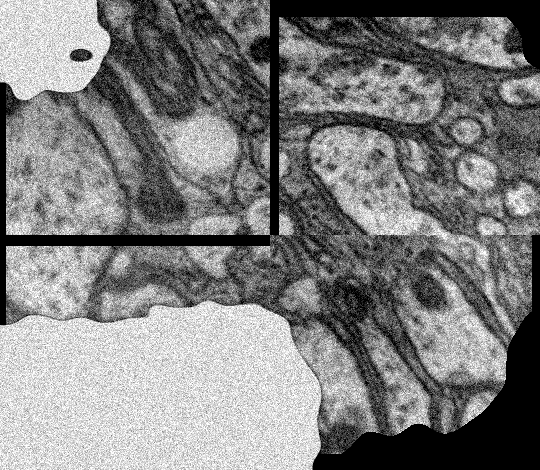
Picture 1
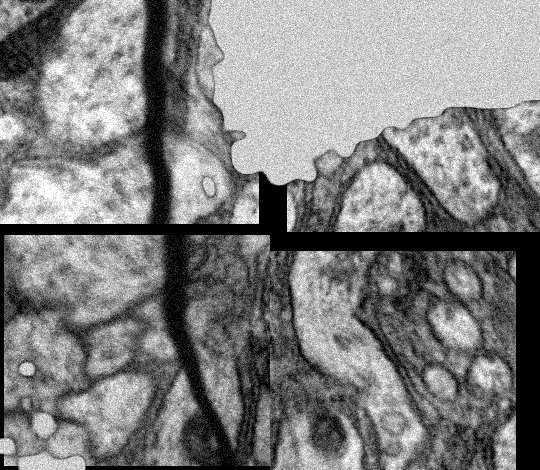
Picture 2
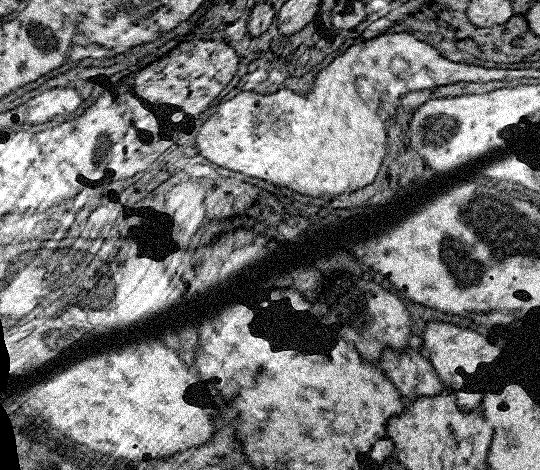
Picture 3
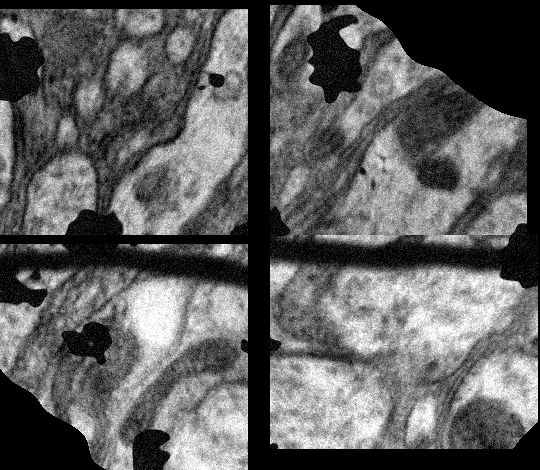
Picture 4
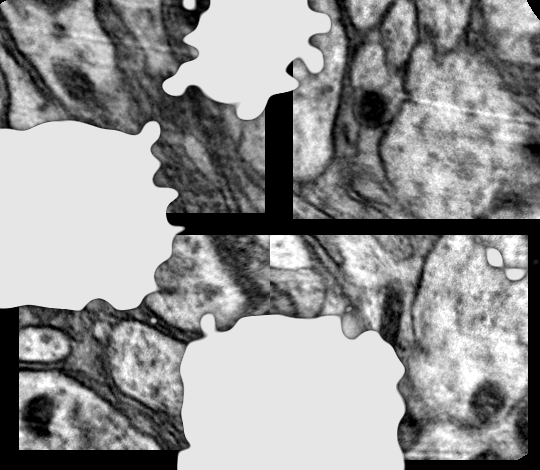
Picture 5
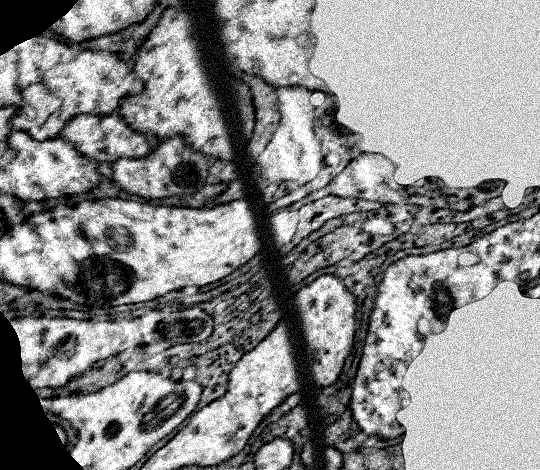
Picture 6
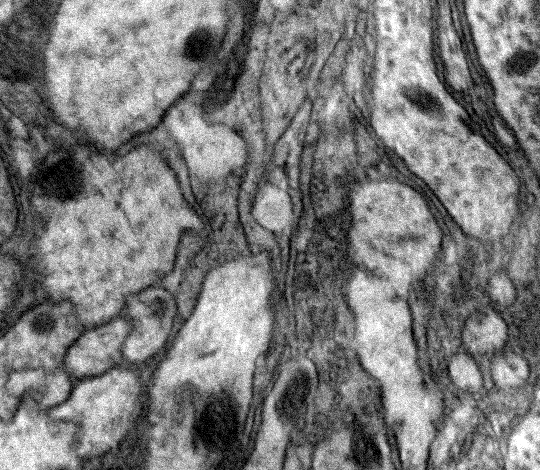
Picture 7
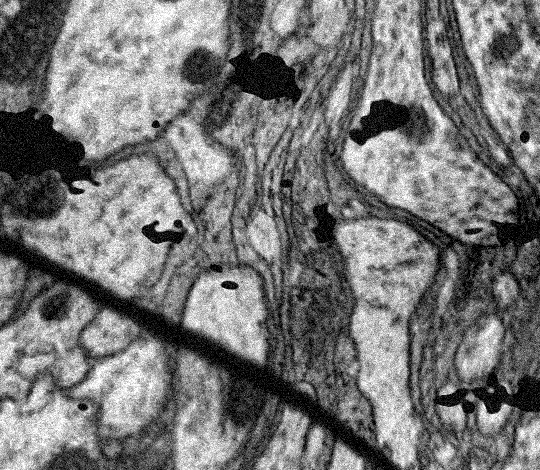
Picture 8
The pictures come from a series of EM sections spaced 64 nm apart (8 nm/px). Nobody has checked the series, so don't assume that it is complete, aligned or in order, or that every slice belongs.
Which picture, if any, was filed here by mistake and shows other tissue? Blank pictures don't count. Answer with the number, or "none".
none

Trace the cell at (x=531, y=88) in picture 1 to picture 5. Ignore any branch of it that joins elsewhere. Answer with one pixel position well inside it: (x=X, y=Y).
(x=45, y=343)

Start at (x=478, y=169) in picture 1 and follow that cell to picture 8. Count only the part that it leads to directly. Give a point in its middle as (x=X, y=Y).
(x=479, y=353)

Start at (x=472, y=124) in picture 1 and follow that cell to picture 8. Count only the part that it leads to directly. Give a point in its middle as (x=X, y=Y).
(x=506, y=291)

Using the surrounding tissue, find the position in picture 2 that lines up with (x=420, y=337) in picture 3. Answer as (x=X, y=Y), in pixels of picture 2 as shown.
(x=148, y=366)

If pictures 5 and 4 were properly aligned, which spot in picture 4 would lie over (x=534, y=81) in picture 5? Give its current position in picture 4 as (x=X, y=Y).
(x=505, y=346)

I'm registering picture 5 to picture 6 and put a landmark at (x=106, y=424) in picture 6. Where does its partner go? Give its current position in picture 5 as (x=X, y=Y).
(x=64, y=28)

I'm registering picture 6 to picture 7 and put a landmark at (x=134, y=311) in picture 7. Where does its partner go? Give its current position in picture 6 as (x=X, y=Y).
(x=168, y=154)

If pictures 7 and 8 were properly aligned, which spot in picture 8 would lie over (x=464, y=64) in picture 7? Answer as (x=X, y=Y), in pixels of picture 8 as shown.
(x=449, y=55)

